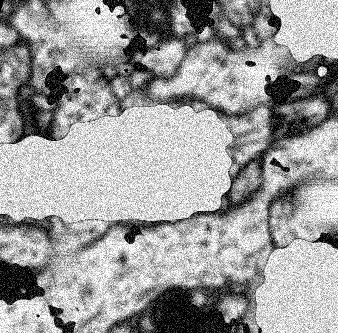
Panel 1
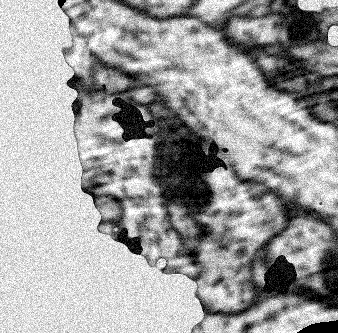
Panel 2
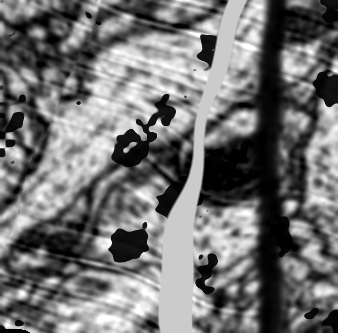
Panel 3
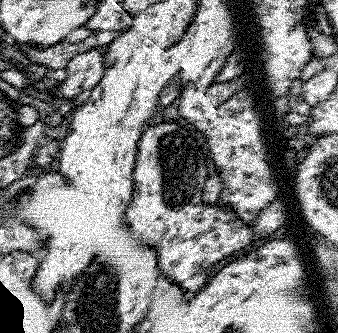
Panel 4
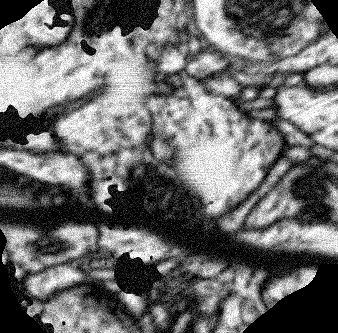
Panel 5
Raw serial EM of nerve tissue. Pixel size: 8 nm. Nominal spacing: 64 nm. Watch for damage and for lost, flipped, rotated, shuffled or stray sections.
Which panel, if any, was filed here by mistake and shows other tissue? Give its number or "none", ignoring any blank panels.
none

